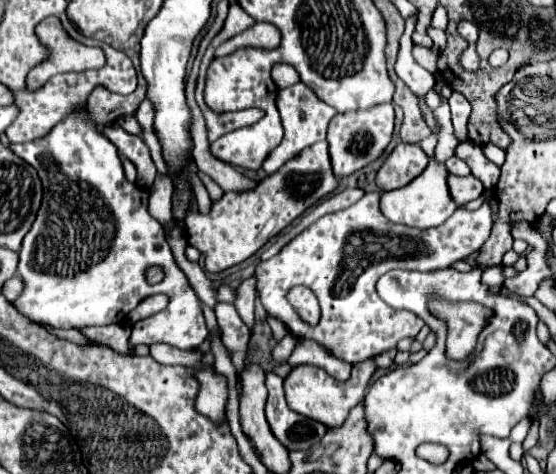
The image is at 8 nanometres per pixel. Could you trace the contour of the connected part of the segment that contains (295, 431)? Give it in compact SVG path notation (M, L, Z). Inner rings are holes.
M267 373L265 385L269 389L267 399L267 421L271 425L273 435L289 449L305 449L317 443L329 427L323 423L317 423L313 419L307 419L295 411L291 411L285 403L285 395L281 389L281 377L275 373Z

